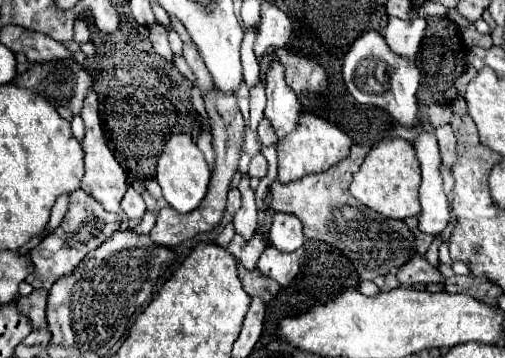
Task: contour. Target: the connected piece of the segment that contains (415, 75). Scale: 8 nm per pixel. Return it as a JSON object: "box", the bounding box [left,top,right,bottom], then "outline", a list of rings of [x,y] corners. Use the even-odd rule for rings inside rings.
{"box":[343,31,421,125],"outline":[[[377,31],[361,35],[345,55],[343,81],[349,93],[365,105],[375,105],[389,111],[401,125],[417,125],[417,99],[415,93],[421,83],[421,73],[415,61],[401,57],[385,45],[385,37]]]}

